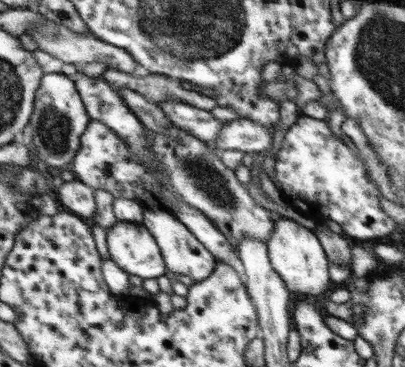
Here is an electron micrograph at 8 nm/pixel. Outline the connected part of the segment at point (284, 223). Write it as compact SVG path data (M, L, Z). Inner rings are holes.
M281 217L277 219L277 228L269 242L269 251L276 270L285 278L293 293L318 296L328 290L330 286L328 260L322 250L322 241L314 230L300 225L294 219Z

